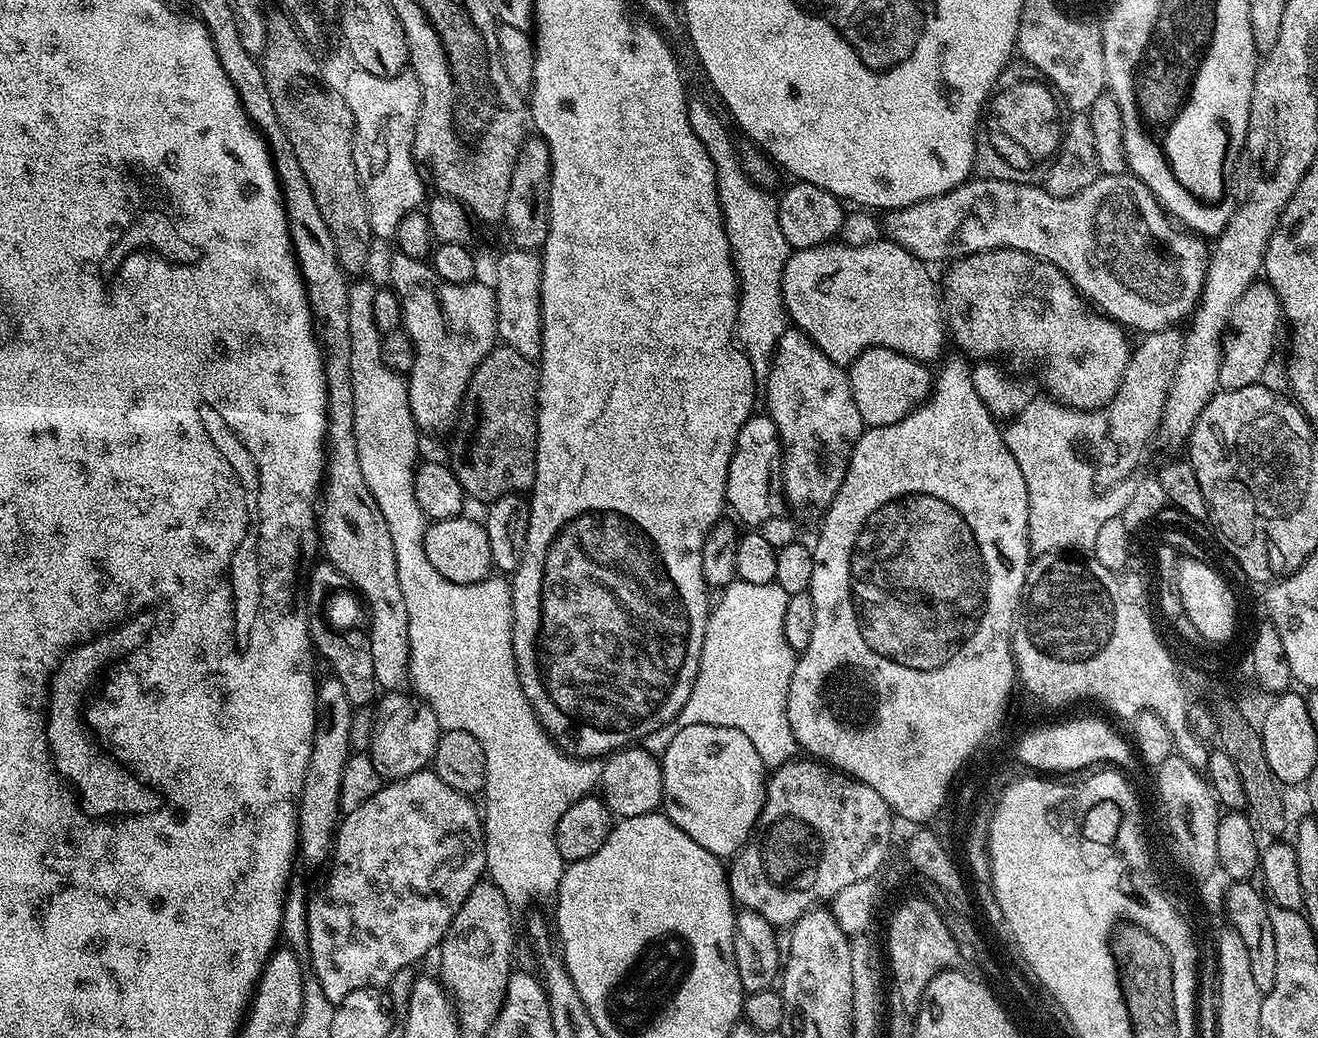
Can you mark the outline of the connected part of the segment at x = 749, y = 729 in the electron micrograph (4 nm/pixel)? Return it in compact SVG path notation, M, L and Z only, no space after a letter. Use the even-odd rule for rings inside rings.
M737 578L731 580L719 596L720 601L717 604L715 601L708 613L700 665L690 698L674 723L664 724L646 737L646 747L653 754L663 754L666 746L674 742L677 728L695 724L730 726L742 730L742 734L754 742L754 750L758 750L765 769L775 770L798 752L794 730L790 730L790 718L786 714L790 678L798 659L783 634L789 595L775 582L754 586L754 582Z

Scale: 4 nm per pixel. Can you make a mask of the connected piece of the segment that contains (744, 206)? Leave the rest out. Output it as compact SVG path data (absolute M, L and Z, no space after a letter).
M692 98L688 101L690 126L694 126L694 134L698 134L698 142L706 146L706 154L710 154L710 162L714 166L726 238L730 242L732 262L736 266L736 279L740 282L736 339L754 370L754 378L758 382L764 382L772 368L772 356L778 342L790 327L782 298L782 274L790 249L786 238L782 238L781 227L778 226L777 197L771 191L758 187L746 174L738 148L736 152L733 129L729 121L721 116L708 100Z

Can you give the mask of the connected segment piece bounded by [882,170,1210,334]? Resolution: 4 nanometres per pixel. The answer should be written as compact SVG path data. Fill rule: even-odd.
M1125 170L1109 176L1101 174L1097 176L1094 182L1090 182L1090 186L1086 186L1086 190L1078 190L1078 194L1074 194L1070 198L1058 198L1047 192L1042 186L1036 185L1035 188L1032 185L1035 183L1032 182L1021 182L1020 180L1007 178L995 178L996 180L976 179L969 178L954 190L950 190L941 196L935 196L922 202L914 202L905 208L891 209L882 220L882 228L887 239L893 240L894 243L906 250L910 250L910 254L914 254L929 266L935 266L939 260L951 262L960 259L962 256L972 256L975 252L989 252L995 248L1013 248L1014 250L1029 252L1030 255L1036 256L1039 260L1045 260L1061 268L1070 277L1072 284L1080 291L1080 295L1091 301L1103 315L1112 317L1117 324L1125 329L1133 330L1132 328L1137 328L1140 334L1157 332L1163 328L1179 325L1181 323L1179 320L1187 321L1195 312L1200 302L1200 292L1204 288L1204 276L1208 273L1209 245L1204 245L1207 243L1201 237L1185 230L1179 223L1174 222L1172 217L1164 211L1154 193L1131 172Z

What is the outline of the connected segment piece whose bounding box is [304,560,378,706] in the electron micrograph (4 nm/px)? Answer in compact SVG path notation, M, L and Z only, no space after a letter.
M319 561L310 572L307 588L304 594L305 608L307 610L308 626L312 630L312 646L318 653L319 659L329 664L331 671L342 682L342 687L346 694L350 694L353 705L368 706L373 703L372 695L378 692L378 685L374 678L374 661L370 655L370 642L363 631L349 630L337 631L329 627L325 621L323 606L325 604L326 589L324 584L329 586L339 585L343 581L343 576L338 569L328 561Z

